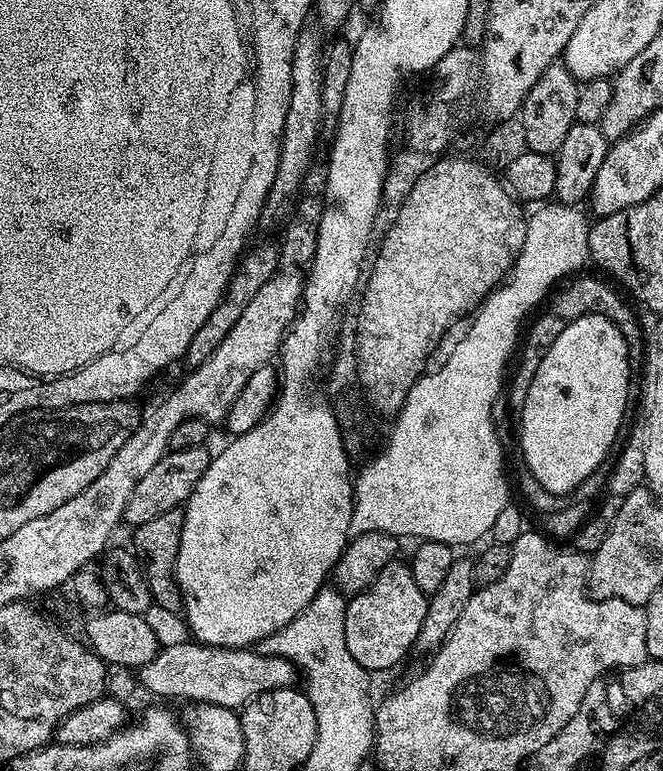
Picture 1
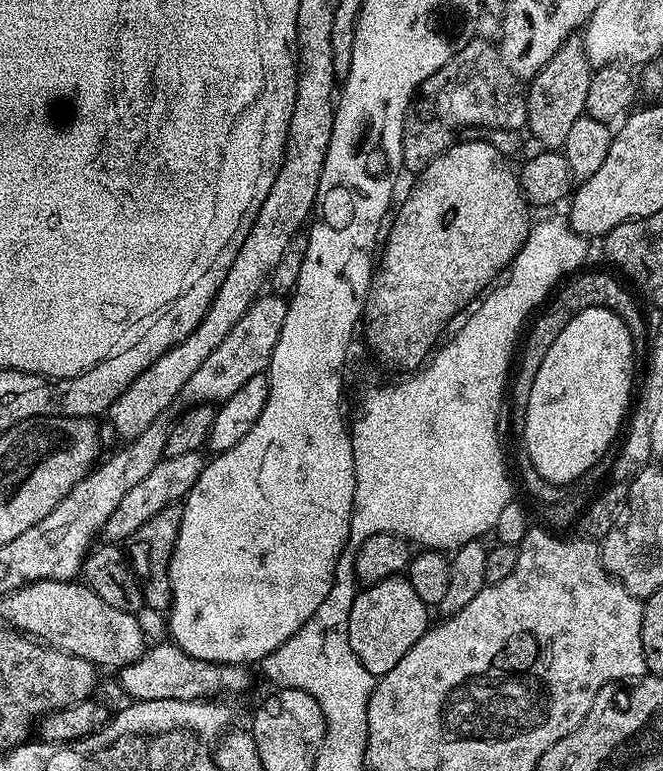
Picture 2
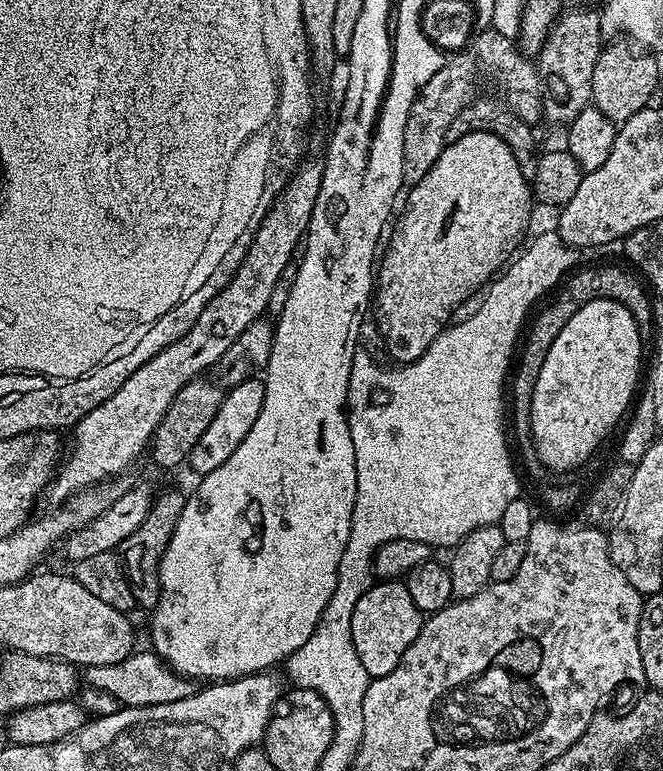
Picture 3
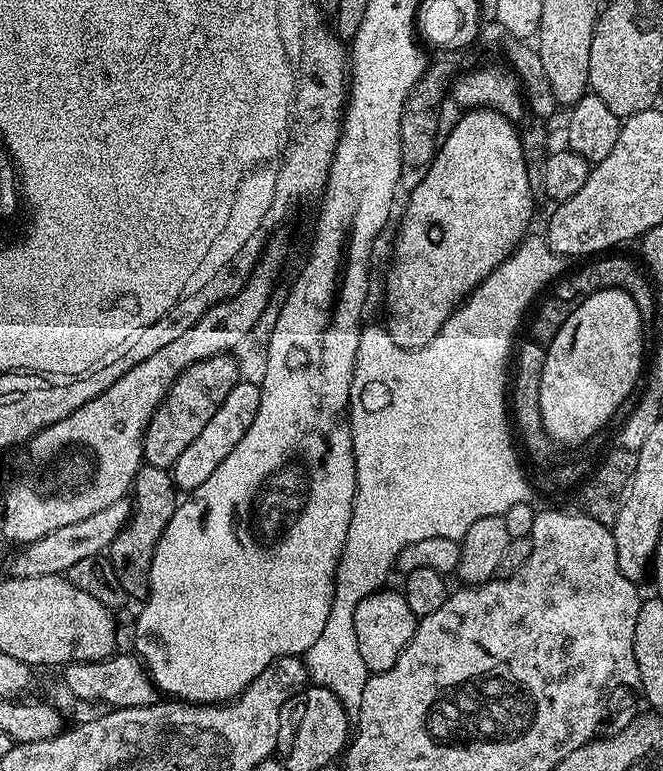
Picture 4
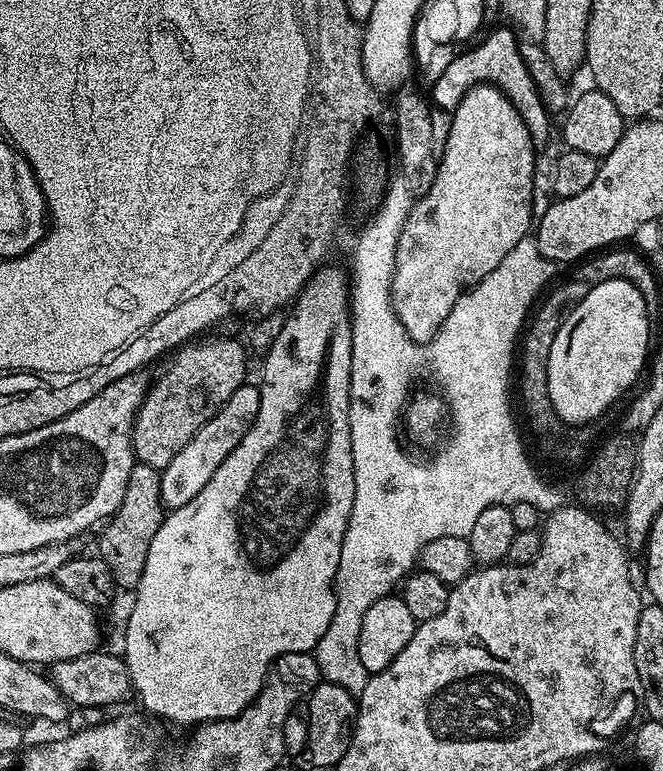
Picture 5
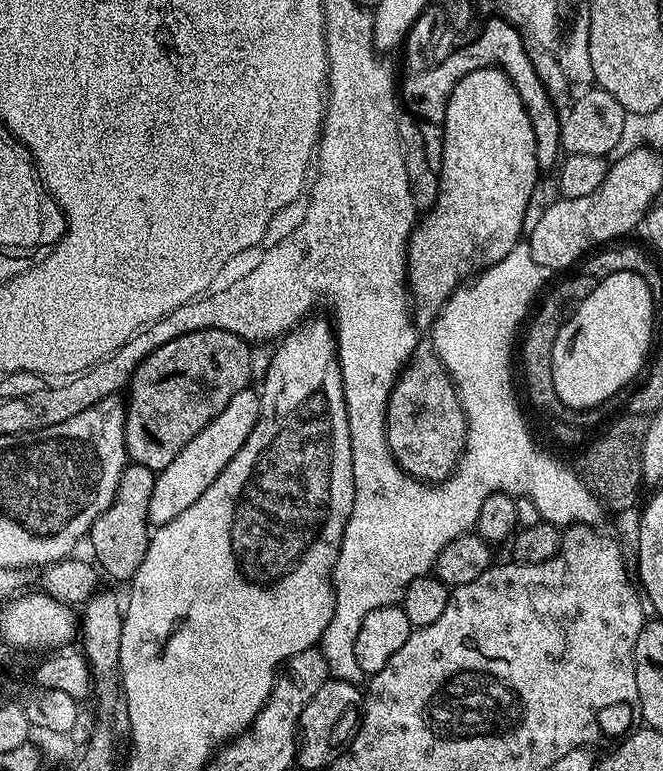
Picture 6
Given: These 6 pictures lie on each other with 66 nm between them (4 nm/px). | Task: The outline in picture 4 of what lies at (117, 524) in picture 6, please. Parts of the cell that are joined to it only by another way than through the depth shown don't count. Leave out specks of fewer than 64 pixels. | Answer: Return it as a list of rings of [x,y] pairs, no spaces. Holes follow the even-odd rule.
[[[149,464],[141,466],[134,485],[132,516],[128,519],[128,525],[118,534],[118,538],[114,538],[106,553],[109,562],[114,566],[114,574],[118,574],[118,582],[122,582],[129,597],[143,598],[148,595],[152,559],[170,518],[174,518],[177,503],[178,489],[172,481],[171,471]]]

